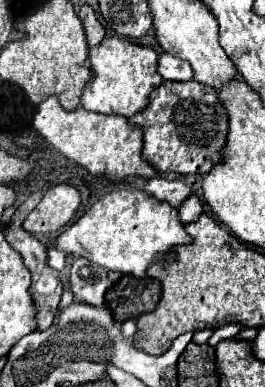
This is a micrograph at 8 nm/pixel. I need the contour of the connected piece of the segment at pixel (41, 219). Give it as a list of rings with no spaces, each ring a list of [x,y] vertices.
[[[55,185],[45,191],[39,205],[23,221],[23,229],[33,235],[55,233],[77,211],[81,195],[73,185]]]

